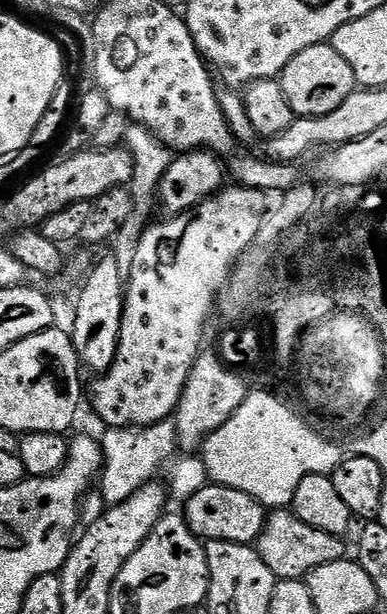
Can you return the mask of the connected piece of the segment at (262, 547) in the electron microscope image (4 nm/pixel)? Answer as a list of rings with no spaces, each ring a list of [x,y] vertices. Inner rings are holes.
[[[289,508],[275,509],[266,518],[266,526],[258,536],[256,548],[268,563],[275,578],[283,581],[305,579],[316,567],[324,567],[324,563],[336,563],[347,556],[347,542],[336,535],[328,535],[328,531],[316,531],[316,527],[308,527]]]

